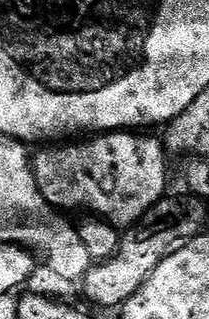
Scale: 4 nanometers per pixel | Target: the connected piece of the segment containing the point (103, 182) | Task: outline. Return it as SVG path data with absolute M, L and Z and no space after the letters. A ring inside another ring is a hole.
M124 129L122 131L108 131L106 133L96 134L94 137L87 137L84 143L75 143L79 141L71 141L68 147L59 147L63 145L47 145L42 149L34 152L31 161L31 172L37 181L37 189L41 193L41 197L49 204L52 209L59 213L68 213L67 211L87 211L83 213L90 213L92 216L98 217L111 224L116 229L126 229L132 227L133 224L138 223L141 216L149 209L153 209L159 204L159 200L168 194L167 191L167 158L168 152L165 150L164 144L159 143L154 139L154 134L151 133L136 133L131 129Z

